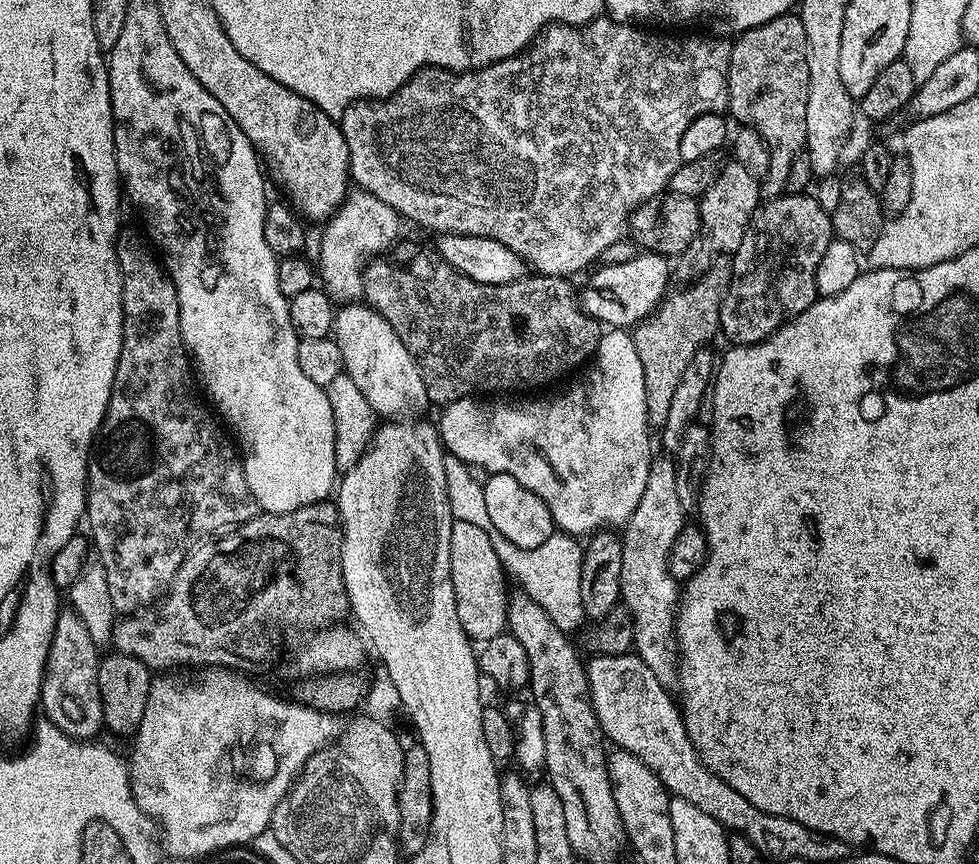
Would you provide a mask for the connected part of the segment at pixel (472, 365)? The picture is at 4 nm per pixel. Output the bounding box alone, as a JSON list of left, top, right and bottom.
[363,250,602,406]

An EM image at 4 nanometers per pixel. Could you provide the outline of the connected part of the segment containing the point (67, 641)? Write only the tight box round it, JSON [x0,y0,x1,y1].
[39,611,104,742]

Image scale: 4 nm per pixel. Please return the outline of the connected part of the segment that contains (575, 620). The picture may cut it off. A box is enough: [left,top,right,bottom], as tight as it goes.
[494,534,585,634]

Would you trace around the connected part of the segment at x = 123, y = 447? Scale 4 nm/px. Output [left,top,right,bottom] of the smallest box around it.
[86,230,258,614]

